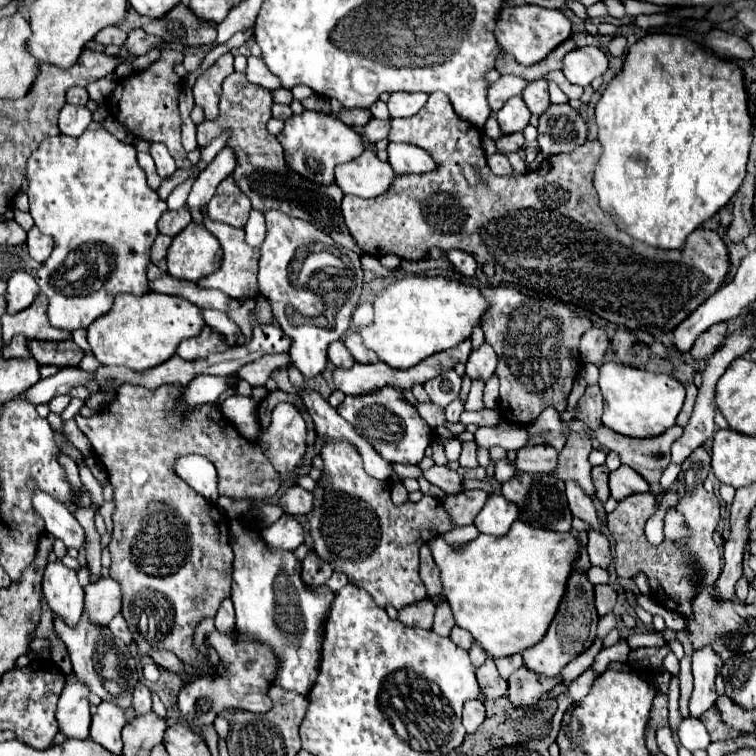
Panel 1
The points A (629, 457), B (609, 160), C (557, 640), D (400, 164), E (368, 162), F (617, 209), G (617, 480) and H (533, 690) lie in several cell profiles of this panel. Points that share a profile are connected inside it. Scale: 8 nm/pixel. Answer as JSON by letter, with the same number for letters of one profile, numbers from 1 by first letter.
{"A":1,"B":2,"C":3,"D":4,"E":5,"F":2,"G":6,"H":7}

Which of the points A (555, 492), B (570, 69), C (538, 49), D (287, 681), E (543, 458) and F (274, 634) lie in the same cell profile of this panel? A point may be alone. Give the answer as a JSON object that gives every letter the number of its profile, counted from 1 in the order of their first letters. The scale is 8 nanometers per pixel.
{"A":1,"B":2,"C":3,"D":4,"E":5,"F":4}

